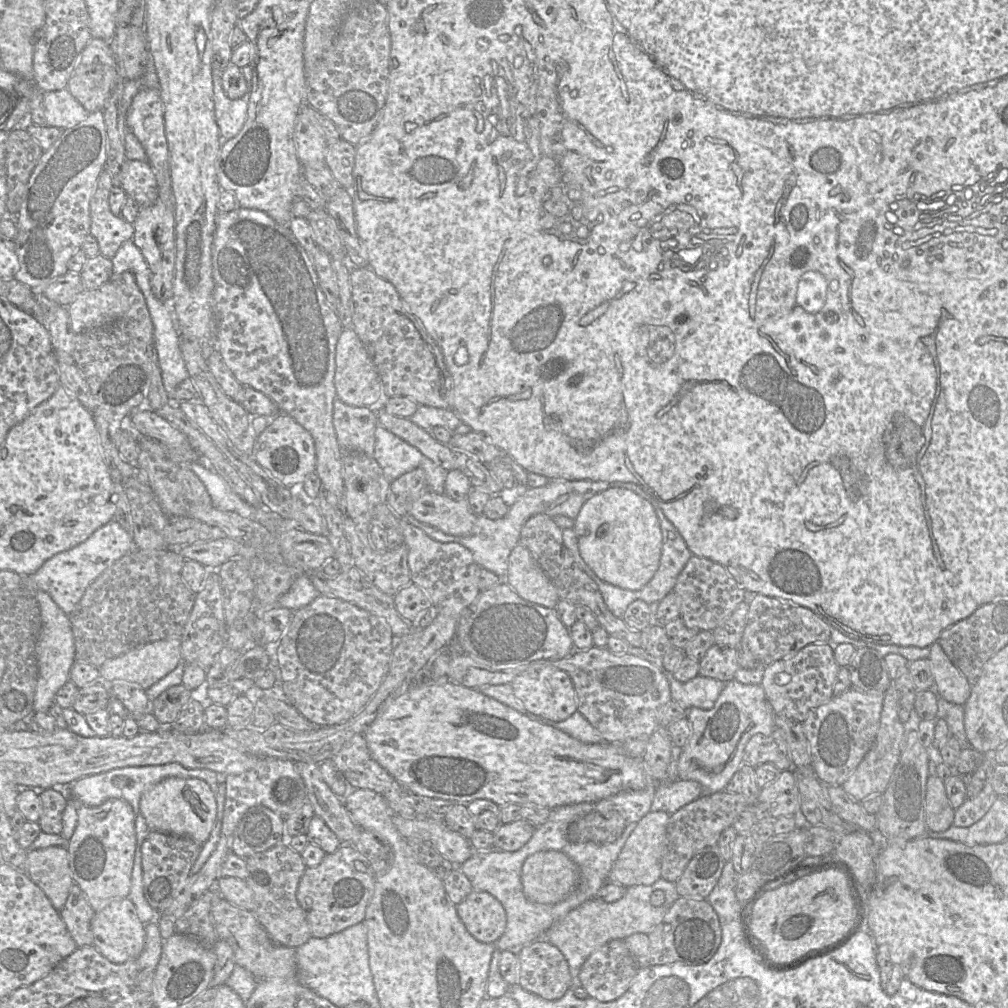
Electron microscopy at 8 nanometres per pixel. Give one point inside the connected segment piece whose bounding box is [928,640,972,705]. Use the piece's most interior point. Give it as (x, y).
(950, 684)

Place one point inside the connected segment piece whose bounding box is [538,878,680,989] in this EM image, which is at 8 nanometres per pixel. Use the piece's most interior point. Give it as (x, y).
(585, 929)

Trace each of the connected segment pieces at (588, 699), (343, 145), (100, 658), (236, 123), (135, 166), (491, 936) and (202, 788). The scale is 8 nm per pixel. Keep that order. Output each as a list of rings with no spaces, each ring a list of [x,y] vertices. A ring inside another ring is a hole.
[[[593,645],[585,650],[575,649],[569,656],[552,661],[552,665],[569,674],[576,693],[578,712],[609,743],[622,744],[628,739],[648,738],[660,726],[664,708],[671,700],[670,685],[664,674],[649,661],[629,653],[617,655],[606,647]]]
[[[340,139],[326,147],[326,165],[342,188],[350,190],[353,185],[353,169],[356,146]]]
[[[169,546],[161,550],[137,550],[134,549],[127,555],[115,561],[111,566],[104,570],[86,589],[81,600],[77,604],[74,611],[68,616],[73,632],[75,645],[75,661],[84,662],[97,668],[101,667],[107,660],[123,655],[133,649],[139,648],[147,643],[157,640],[180,638],[185,624],[189,618],[194,605],[197,593],[191,591],[189,586],[183,580],[181,571],[185,558],[179,553],[182,546]]]
[[[212,69],[212,75],[216,122],[220,136],[230,140],[241,131],[246,121],[253,86],[247,85],[247,91],[241,98],[231,100],[223,91],[222,73]]]
[[[126,159],[120,170],[120,187],[141,207],[153,205],[158,198],[157,180],[146,161]]]
[[[472,891],[456,905],[456,912],[471,936],[481,943],[494,944],[505,931],[505,909],[487,892]]]
[[[171,777],[151,785],[143,792],[139,807],[150,831],[186,836],[201,844],[208,840],[217,818],[215,794],[197,778]]]

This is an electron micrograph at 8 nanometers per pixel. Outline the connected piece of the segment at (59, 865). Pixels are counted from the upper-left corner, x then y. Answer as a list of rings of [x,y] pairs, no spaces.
[[[51,846],[28,850],[26,873],[60,912],[74,884],[67,848]]]

